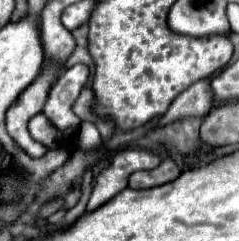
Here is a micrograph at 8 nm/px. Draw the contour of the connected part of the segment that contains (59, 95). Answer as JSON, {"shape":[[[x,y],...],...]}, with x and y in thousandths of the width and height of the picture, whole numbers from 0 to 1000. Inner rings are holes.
{"shape":[[[310,266],[301,282],[268,290],[234,349],[218,357],[176,473],[259,548],[301,523],[335,523],[335,490],[301,465],[301,432],[326,407],[343,357],[368,340],[377,290],[360,266]]]}

